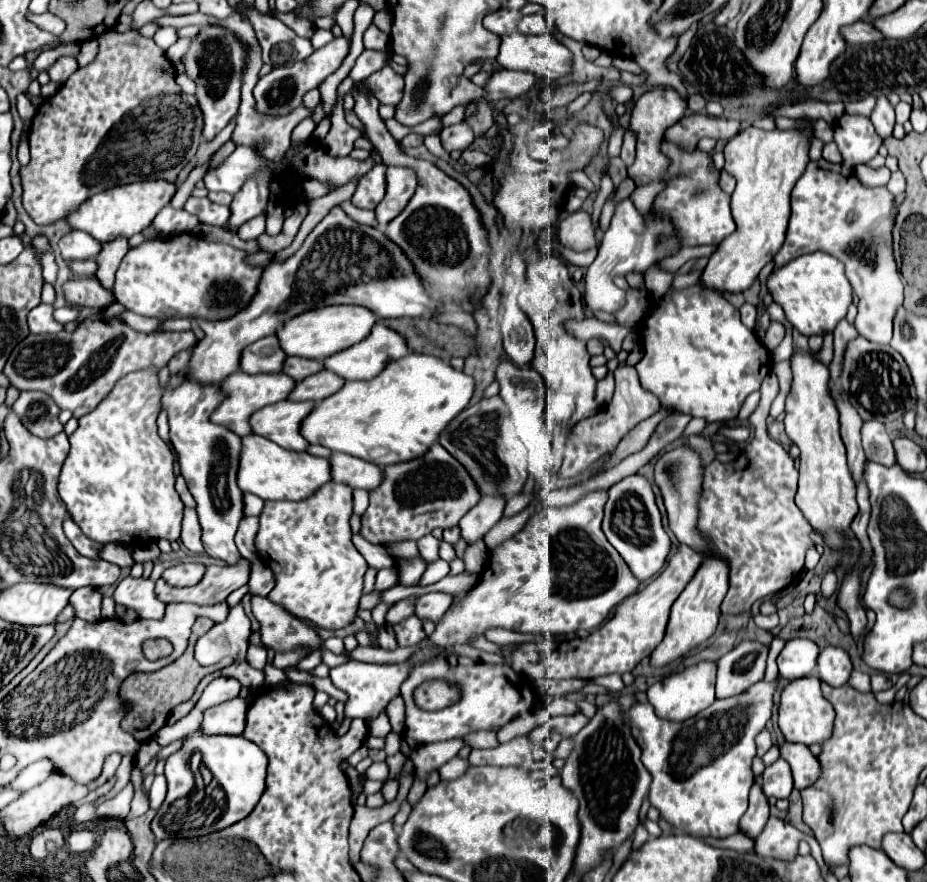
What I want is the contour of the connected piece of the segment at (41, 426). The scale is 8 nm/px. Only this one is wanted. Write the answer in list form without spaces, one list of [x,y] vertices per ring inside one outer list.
[[[40,390],[20,392],[12,410],[20,416],[22,424],[26,424],[26,428],[40,438],[52,438],[64,430],[64,426],[58,420],[60,408],[46,392]]]

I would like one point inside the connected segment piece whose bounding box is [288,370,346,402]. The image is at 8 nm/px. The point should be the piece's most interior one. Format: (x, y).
(324, 384)

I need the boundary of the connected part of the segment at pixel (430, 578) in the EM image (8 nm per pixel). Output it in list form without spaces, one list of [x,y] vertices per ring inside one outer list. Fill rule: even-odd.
[[[434,560],[434,562],[430,562],[430,564],[426,566],[422,578],[418,580],[418,586],[430,586],[430,584],[442,580],[446,574],[448,574],[448,562],[444,562],[444,560]]]

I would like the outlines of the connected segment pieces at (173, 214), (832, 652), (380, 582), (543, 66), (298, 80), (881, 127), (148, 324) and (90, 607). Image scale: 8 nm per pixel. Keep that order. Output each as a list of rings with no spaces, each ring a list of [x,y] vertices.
[[[170,204],[160,210],[160,214],[154,218],[152,228],[156,232],[164,234],[182,234],[182,232],[192,232],[198,226],[198,220],[184,212],[184,210],[174,210]]]
[[[824,648],[820,652],[816,674],[820,680],[828,682],[830,686],[844,686],[852,674],[852,660],[848,652],[840,648]]]
[[[388,568],[388,570],[380,570],[378,576],[376,576],[376,590],[382,592],[386,588],[392,588],[398,584],[398,576],[396,576],[396,570],[394,568]]]
[[[514,32],[514,34],[502,36],[500,54],[496,60],[508,70],[532,72],[532,74],[538,74],[548,80],[560,80],[560,78],[566,78],[572,74],[572,52],[562,42],[558,42],[552,34],[526,36],[526,34]]]
[[[334,38],[330,44],[322,46],[320,50],[316,50],[312,56],[308,56],[308,60],[294,64],[294,66],[284,66],[284,68],[274,68],[270,74],[262,76],[254,88],[254,98],[256,98],[256,112],[262,116],[286,116],[290,114],[294,108],[298,108],[302,104],[302,98],[306,92],[318,88],[330,74],[334,74],[342,60],[348,54],[348,40],[342,38]]]
[[[880,96],[870,120],[872,120],[872,124],[874,124],[874,128],[876,128],[876,132],[878,132],[878,136],[882,140],[892,136],[892,130],[894,130],[894,108],[888,104],[886,96]]]
[[[124,312],[124,314],[120,314],[120,318],[124,320],[124,322],[130,322],[136,330],[140,330],[140,332],[152,332],[152,330],[156,330],[164,320],[160,320],[160,318],[144,318],[144,316],[138,316],[138,314],[134,314],[134,312]]]
[[[82,586],[72,592],[70,604],[74,608],[76,618],[84,622],[96,622],[100,620],[100,604],[102,604],[102,594],[98,588],[92,586]]]

